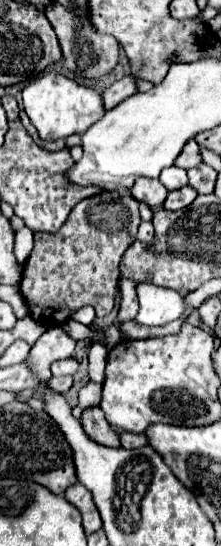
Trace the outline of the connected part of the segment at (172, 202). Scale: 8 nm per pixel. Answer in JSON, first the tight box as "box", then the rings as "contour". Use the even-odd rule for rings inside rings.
{"box":[164,186,198,210],"contour":[[[182,186],[182,188],[178,188],[178,190],[174,190],[174,192],[168,194],[168,198],[164,202],[164,208],[166,210],[186,208],[186,206],[190,206],[196,200],[196,196],[198,196],[198,192],[192,186]]]}

